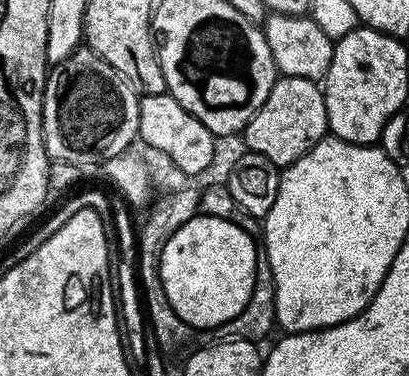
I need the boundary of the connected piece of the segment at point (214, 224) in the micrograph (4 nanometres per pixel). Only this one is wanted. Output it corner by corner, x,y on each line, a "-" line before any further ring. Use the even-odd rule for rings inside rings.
201,212
187,220
162,252
159,278
169,308
198,332
212,331
239,316
257,283
259,246
253,239
252,233
231,219

